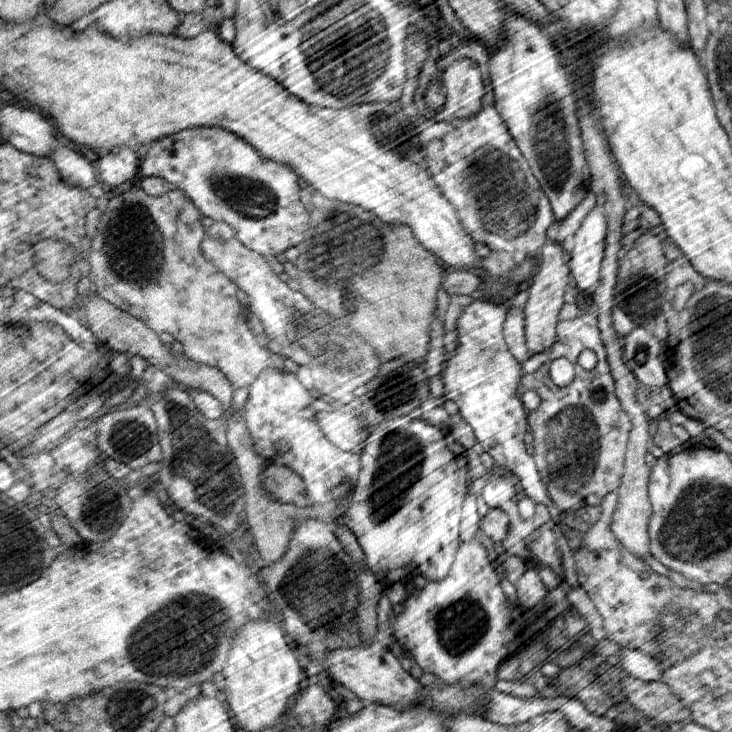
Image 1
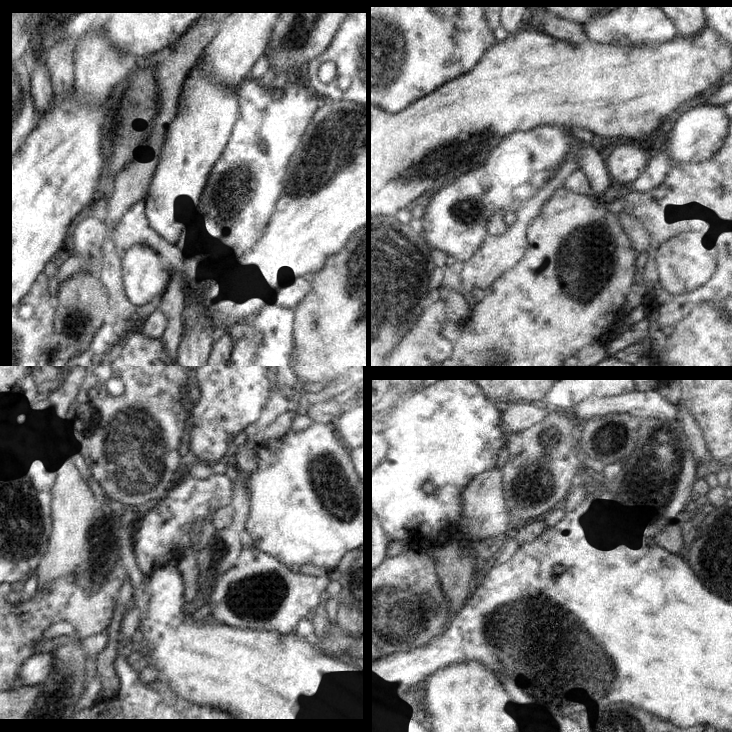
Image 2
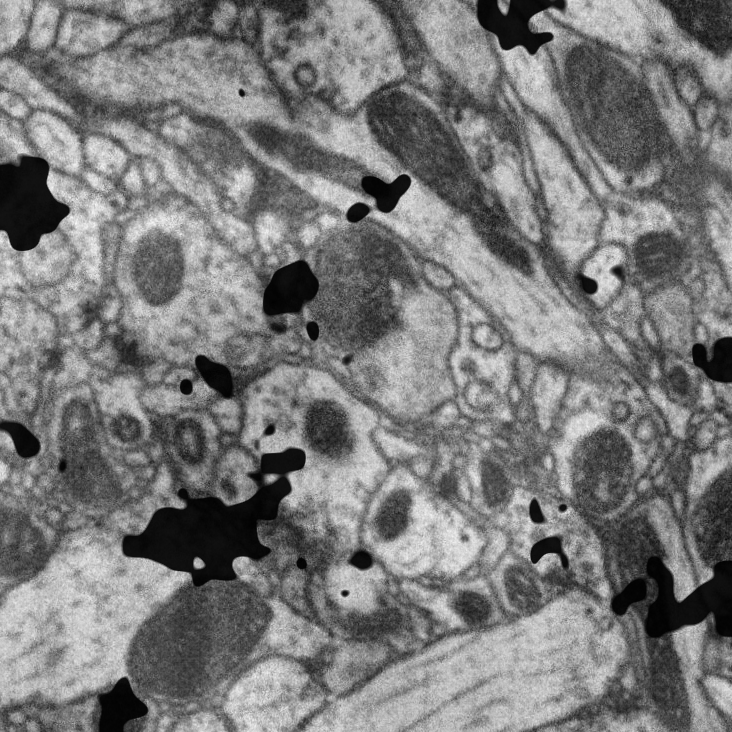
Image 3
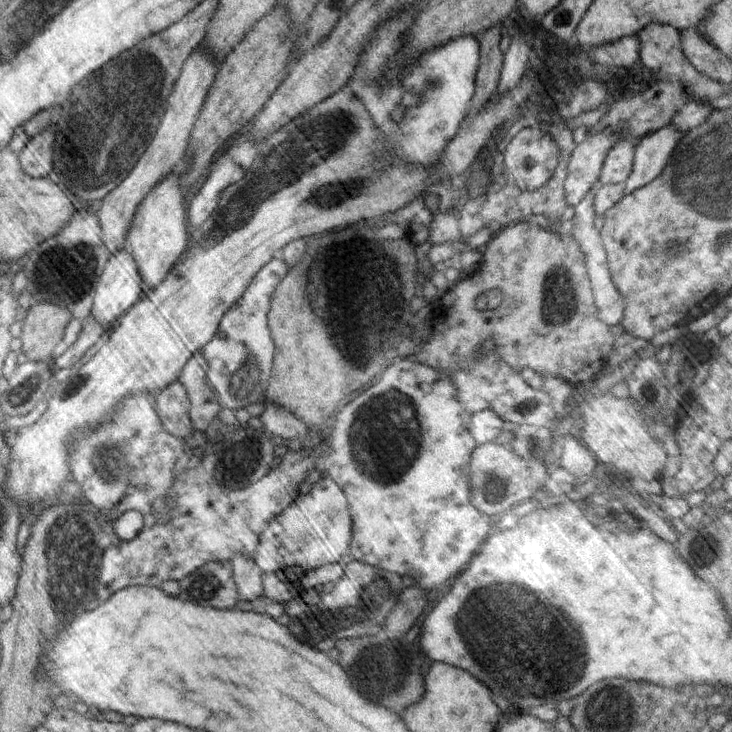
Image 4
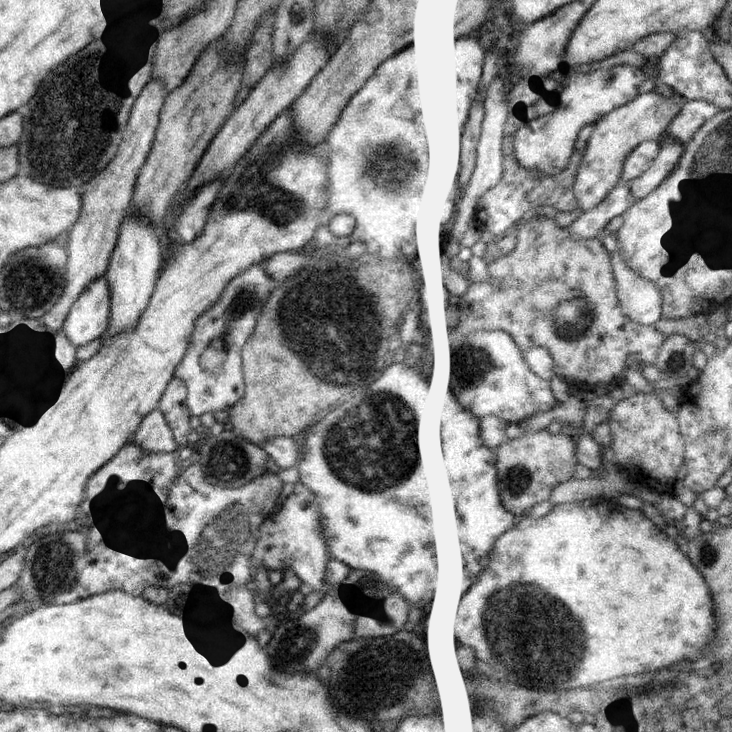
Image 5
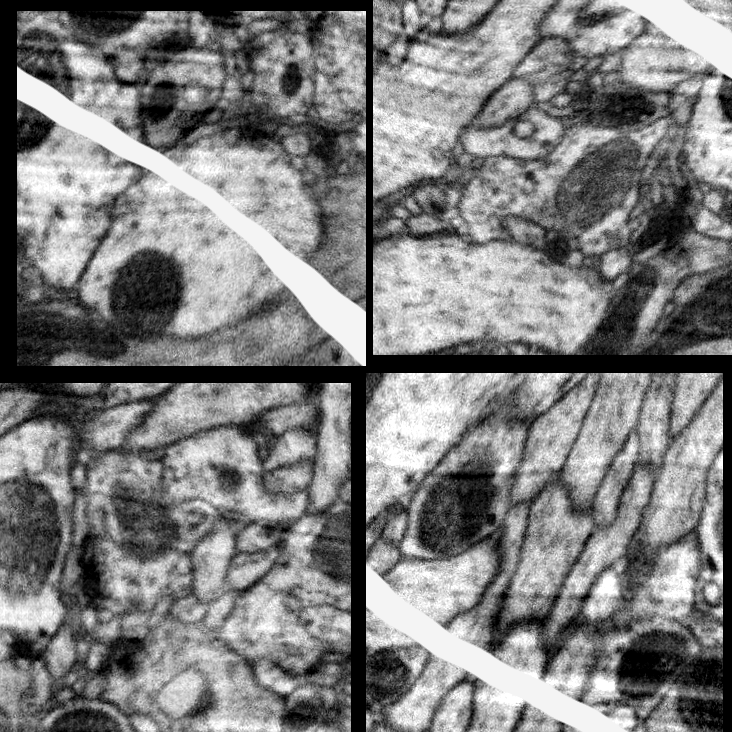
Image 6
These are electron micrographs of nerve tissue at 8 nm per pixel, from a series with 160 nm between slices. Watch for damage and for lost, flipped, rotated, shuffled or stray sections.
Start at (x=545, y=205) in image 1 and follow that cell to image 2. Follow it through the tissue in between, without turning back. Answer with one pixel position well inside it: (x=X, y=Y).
(x=241, y=194)

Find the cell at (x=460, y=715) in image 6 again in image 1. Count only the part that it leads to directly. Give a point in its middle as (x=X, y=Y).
(x=588, y=244)

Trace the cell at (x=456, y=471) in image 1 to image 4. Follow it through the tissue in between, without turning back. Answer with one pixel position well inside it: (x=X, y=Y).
(x=316, y=530)

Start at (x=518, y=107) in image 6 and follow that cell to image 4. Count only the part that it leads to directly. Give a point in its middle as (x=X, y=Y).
(x=172, y=401)

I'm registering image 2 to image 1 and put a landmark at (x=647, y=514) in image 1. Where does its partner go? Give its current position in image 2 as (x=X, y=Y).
(x=63, y=504)

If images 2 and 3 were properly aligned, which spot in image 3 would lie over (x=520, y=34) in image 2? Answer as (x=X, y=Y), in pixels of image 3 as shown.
(x=216, y=28)

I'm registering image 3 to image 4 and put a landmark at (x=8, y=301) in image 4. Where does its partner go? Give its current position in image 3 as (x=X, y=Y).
(x=721, y=302)

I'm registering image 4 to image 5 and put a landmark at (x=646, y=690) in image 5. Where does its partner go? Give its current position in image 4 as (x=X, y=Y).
(x=625, y=686)

